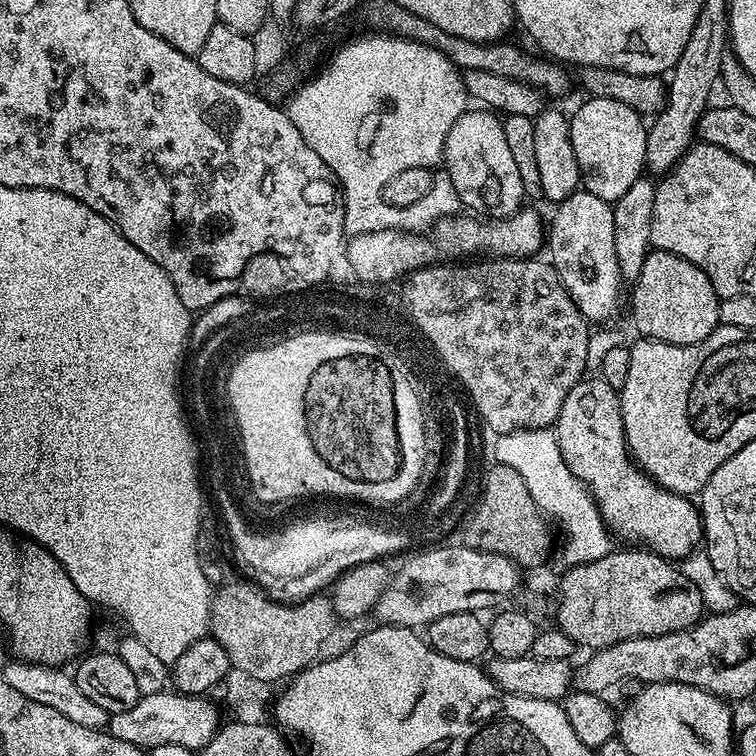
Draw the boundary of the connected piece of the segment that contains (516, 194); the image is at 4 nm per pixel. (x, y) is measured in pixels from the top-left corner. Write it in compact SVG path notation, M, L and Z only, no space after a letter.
M466 110L450 126L444 139L442 168L448 171L448 180L456 196L473 213L485 212L488 218L503 218L520 211L525 203L522 177L517 163L510 154L510 147L504 134L504 123L495 111Z

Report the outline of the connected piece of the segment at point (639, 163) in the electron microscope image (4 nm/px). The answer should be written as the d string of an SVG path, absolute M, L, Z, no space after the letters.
M594 96L585 101L576 113L571 113L568 121L570 142L580 163L582 188L598 198L615 202L645 171L648 129L640 113L622 102L614 102L614 98Z

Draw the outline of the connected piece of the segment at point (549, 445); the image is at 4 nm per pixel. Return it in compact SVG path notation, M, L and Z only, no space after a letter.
M525 428L522 432L510 432L507 435L509 438L516 438L516 444L524 444L524 468L520 468L518 446L514 444L506 446L510 448L510 452L506 454L504 464L518 470L518 478L526 482L529 498L536 503L537 508L555 527L557 524L564 531L564 536L568 539L560 556L553 555L550 564L560 568L559 570L567 570L579 564L594 562L613 551L613 537L604 527L604 519L600 517L596 501L592 499L591 492L566 466L558 450L555 431L548 428Z

